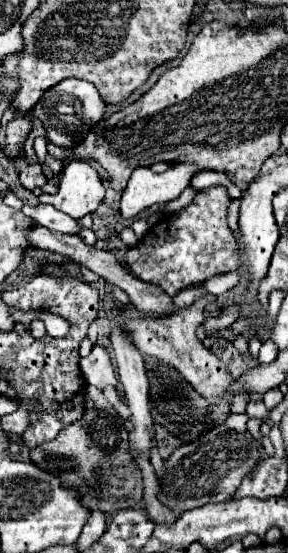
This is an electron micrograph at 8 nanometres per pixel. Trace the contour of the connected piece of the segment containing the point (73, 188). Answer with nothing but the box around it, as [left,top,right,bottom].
[39,162,105,218]

